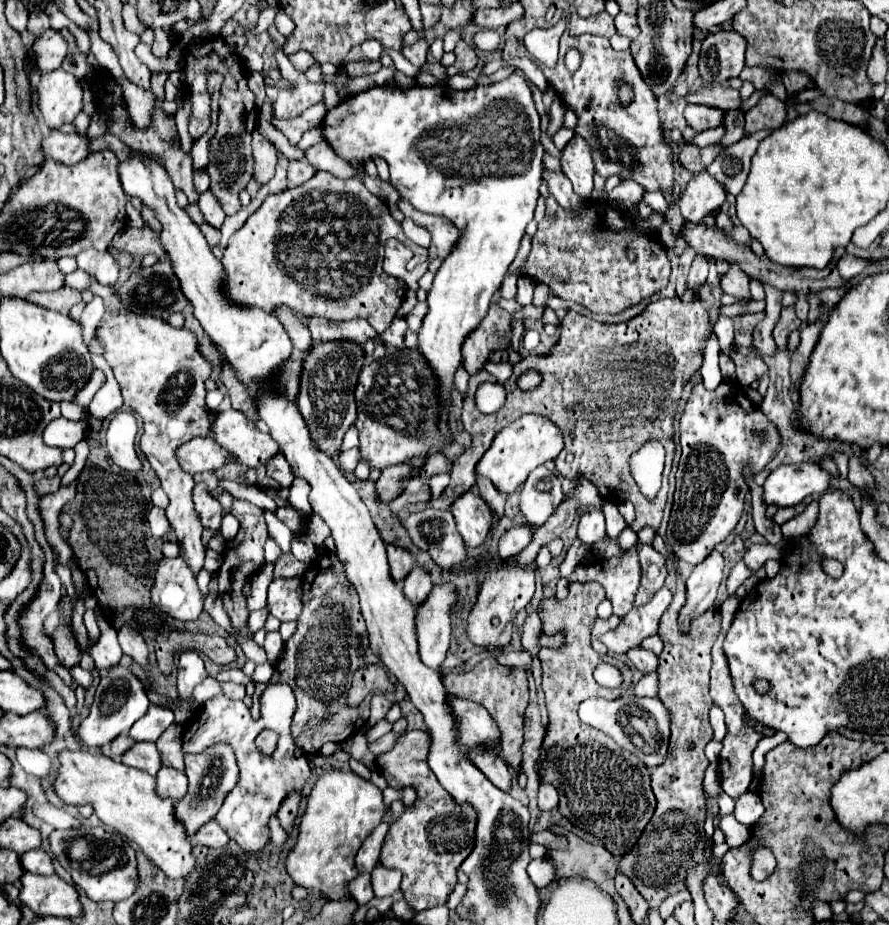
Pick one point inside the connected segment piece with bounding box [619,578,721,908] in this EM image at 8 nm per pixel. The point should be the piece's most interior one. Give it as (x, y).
(674, 840)

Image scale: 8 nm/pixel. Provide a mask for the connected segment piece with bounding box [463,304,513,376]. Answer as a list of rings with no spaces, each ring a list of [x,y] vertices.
[[[491,304],[481,326],[471,332],[463,344],[463,368],[469,372],[469,376],[479,374],[495,350],[511,344],[511,324],[511,314],[499,304]]]

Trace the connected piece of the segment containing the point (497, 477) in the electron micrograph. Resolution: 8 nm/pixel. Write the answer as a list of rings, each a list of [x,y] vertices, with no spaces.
[[[525,414],[495,436],[491,448],[483,454],[483,458],[477,464],[477,476],[489,478],[501,494],[511,494],[527,480],[527,476],[537,466],[555,460],[561,450],[563,436],[559,428],[555,428],[555,424],[551,424],[551,420],[547,420],[545,416]]]

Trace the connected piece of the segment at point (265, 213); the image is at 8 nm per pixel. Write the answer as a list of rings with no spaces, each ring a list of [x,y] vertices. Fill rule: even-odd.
[[[317,172],[311,180],[297,188],[267,196],[261,208],[247,218],[243,228],[229,238],[221,258],[225,268],[223,294],[235,304],[239,302],[245,308],[261,308],[267,314],[271,314],[277,306],[287,306],[303,316],[319,316],[333,322],[365,318],[379,334],[383,334],[395,318],[395,312],[407,292],[407,284],[401,278],[393,278],[381,268],[383,246],[389,238],[397,238],[413,250],[413,258],[407,268],[415,268],[427,260],[427,248],[413,244],[405,236],[401,224],[389,214],[389,206],[371,194],[357,176],[341,180],[331,172]],[[339,246],[353,252],[353,260],[339,260]]]

